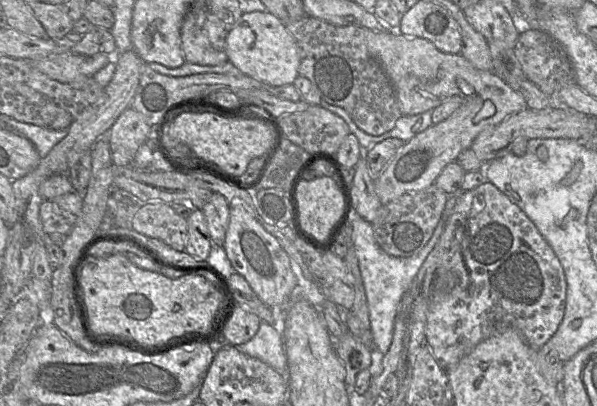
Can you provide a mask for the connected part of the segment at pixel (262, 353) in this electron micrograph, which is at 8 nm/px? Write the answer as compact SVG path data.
M261 321L257 333L246 343L235 347L241 353L271 366L288 384L289 371L283 337L272 325Z

